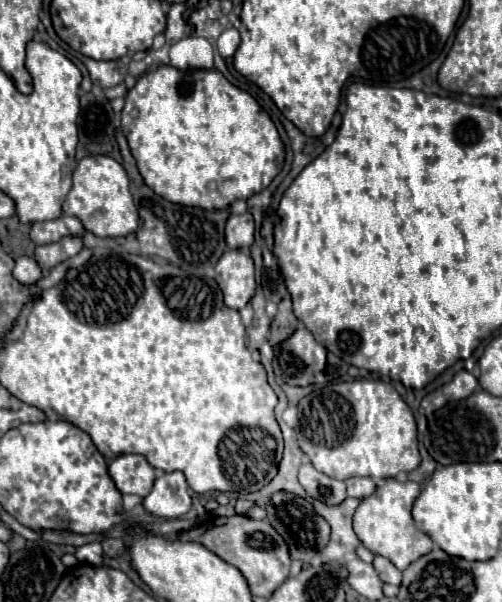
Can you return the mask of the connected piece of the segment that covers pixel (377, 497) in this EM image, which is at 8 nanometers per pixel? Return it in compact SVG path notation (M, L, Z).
M387 478L385 486L377 488L375 494L363 498L359 508L355 510L353 528L357 538L373 554L389 558L399 570L405 570L411 562L415 562L417 558L433 550L433 540L427 534L419 532L419 528L415 528L415 522L411 518L411 506L419 496L419 492L421 492L421 486L417 482L411 482L411 480L397 482L395 478Z

